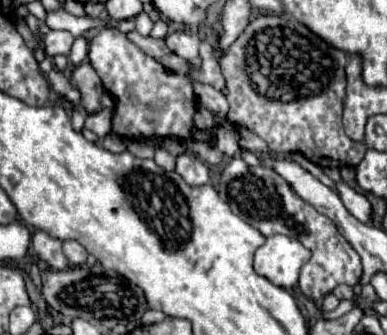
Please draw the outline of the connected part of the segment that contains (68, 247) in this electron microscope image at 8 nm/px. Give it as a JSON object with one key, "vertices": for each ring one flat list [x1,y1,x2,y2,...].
{"vertices":[[73,239,63,243,63,253,65,253,65,257,69,259,71,265,83,265,83,263,87,261,87,251,85,251,85,247,83,247,81,243,73,241]]}

